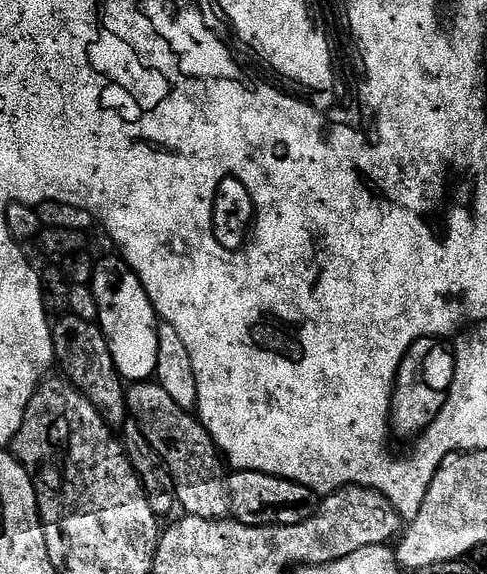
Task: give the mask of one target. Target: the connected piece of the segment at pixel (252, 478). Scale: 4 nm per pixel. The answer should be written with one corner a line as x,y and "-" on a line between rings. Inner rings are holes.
234,471
230,480
232,515
235,520
253,527
300,525
319,514
320,496
291,479
255,471

